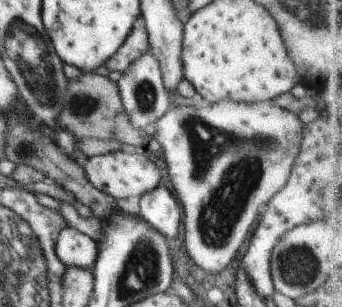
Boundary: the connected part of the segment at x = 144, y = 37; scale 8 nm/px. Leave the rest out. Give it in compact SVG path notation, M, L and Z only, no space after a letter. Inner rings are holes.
M132 28L124 44L106 63L105 66L110 71L124 73L128 66L132 65L144 52L149 51L149 35L142 32L140 28Z

